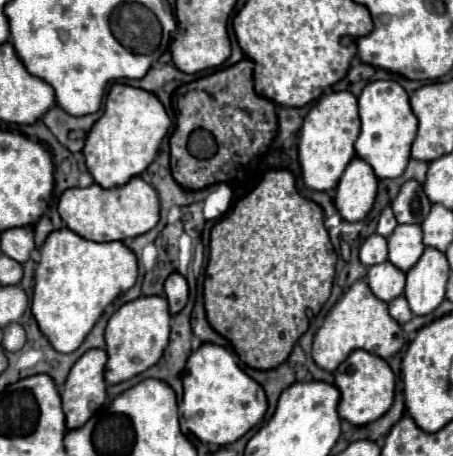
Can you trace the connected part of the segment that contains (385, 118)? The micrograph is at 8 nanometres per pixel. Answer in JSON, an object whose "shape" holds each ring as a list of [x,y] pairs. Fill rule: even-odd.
{"shape":[[[376,80],[366,84],[358,96],[362,130],[356,140],[356,156],[368,162],[378,178],[398,178],[410,160],[410,146],[416,136],[418,120],[410,108],[406,90],[394,80]]]}

